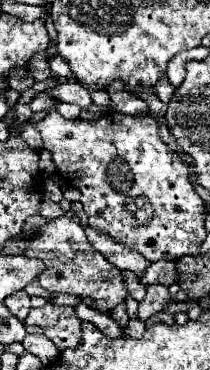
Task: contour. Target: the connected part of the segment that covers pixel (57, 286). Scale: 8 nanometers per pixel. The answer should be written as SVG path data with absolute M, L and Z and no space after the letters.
M66 215L48 221L40 235L30 239L28 249L24 251L26 257L42 259L46 265L44 275L40 275L40 285L54 293L70 293L70 295L88 295L96 301L96 307L102 313L108 313L118 303L122 303L128 295L128 287L124 285L122 271L108 263L108 259L98 253L86 239L80 221L74 221Z

